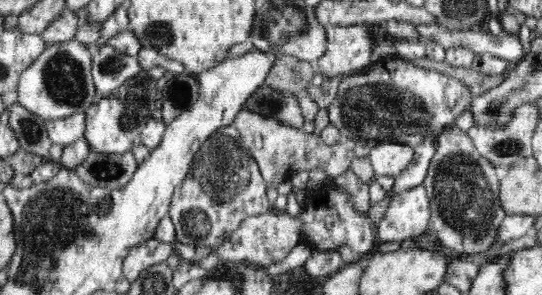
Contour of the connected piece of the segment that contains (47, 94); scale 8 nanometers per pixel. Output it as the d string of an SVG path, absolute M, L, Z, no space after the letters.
M75 39L48 46L38 59L27 67L17 85L18 103L45 120L69 117L86 112L98 96L91 72L92 49Z

